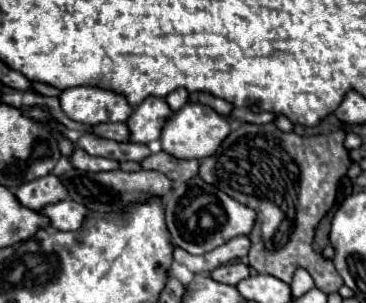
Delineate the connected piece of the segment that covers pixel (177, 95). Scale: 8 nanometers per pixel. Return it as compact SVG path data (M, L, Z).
M180 88L166 97L166 102L173 111L180 110L188 101L189 93L186 89Z

